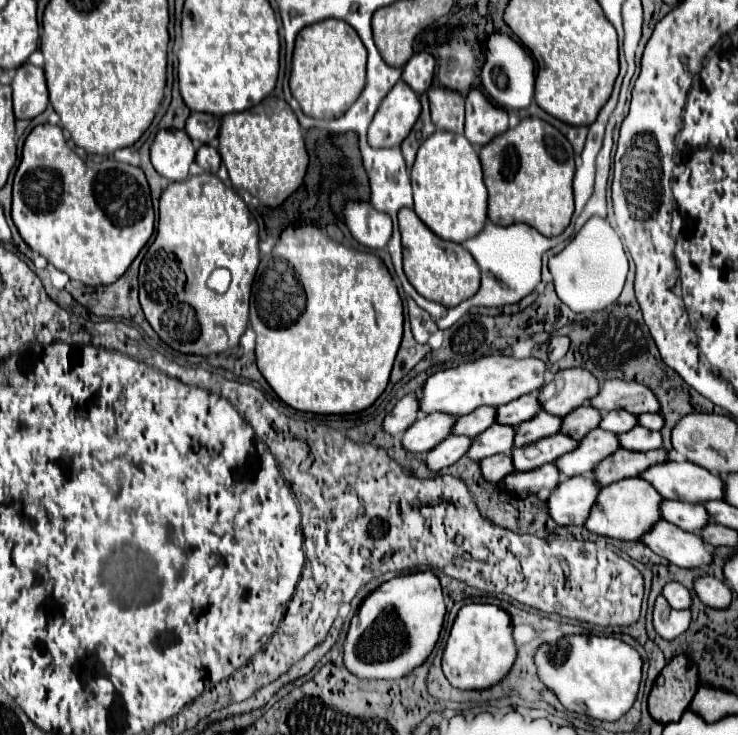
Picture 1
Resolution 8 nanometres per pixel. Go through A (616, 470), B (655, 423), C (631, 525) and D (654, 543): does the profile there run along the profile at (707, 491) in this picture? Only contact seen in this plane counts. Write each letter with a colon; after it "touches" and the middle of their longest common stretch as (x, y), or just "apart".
A: touches (654, 465)
B: apart
C: touches (653, 486)
D: apart

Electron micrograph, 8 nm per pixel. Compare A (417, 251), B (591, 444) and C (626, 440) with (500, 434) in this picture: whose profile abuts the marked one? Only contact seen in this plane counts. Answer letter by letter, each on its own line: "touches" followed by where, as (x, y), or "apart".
A: apart
B: apart
C: apart

